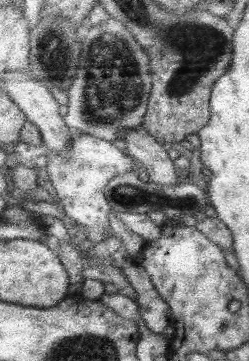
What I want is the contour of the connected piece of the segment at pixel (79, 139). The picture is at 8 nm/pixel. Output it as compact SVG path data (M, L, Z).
M82 132L74 133L71 148L67 151L67 160L52 153L48 153L47 158L46 170L49 180L66 215L79 224L89 227L85 236L93 244L104 241L110 236L108 213L112 211L111 206L105 202L108 182L116 177L116 174L132 172L137 159L126 152L126 149L117 149L108 140Z

